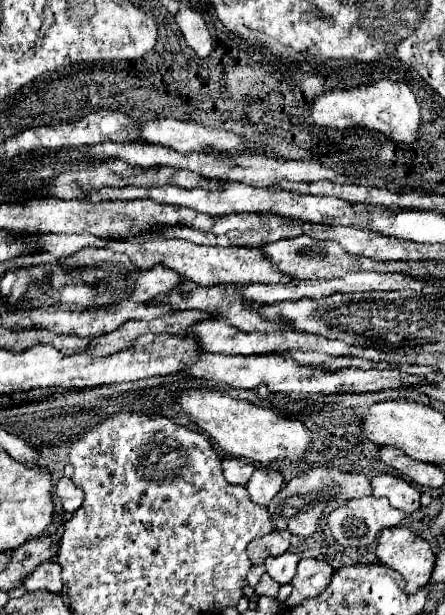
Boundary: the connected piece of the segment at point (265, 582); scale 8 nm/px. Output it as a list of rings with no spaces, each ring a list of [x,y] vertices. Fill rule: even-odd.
[[[268,573],[262,575],[258,587],[256,587],[256,595],[268,595],[268,597],[276,597],[280,589],[280,583],[276,583]]]

